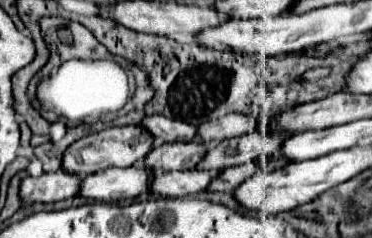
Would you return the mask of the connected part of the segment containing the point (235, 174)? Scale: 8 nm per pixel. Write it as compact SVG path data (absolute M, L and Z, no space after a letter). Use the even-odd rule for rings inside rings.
M255 162L243 164L243 166L235 166L235 168L229 168L229 170L223 170L217 178L213 178L213 182L209 182L207 192L225 192L225 194L231 194L241 184L241 180L247 180L257 170L259 168L255 166Z

